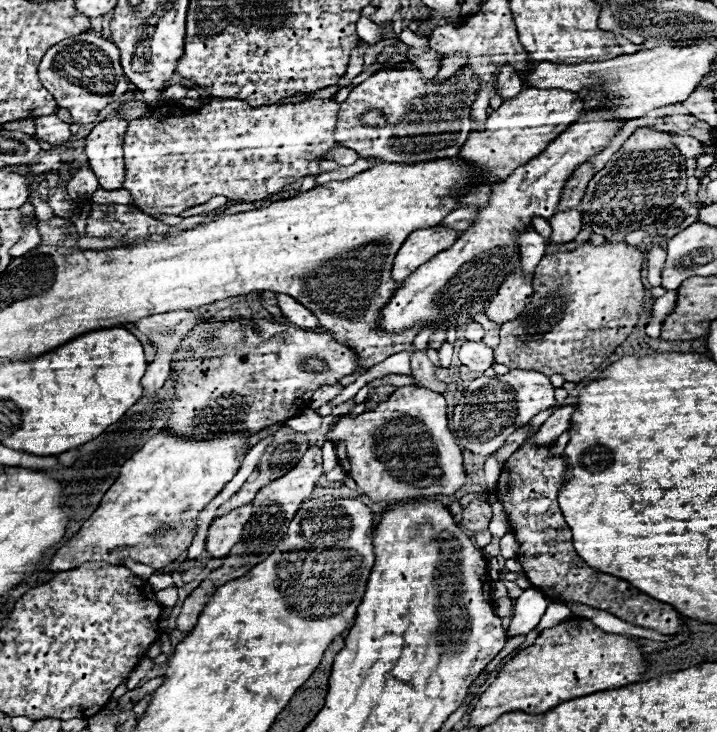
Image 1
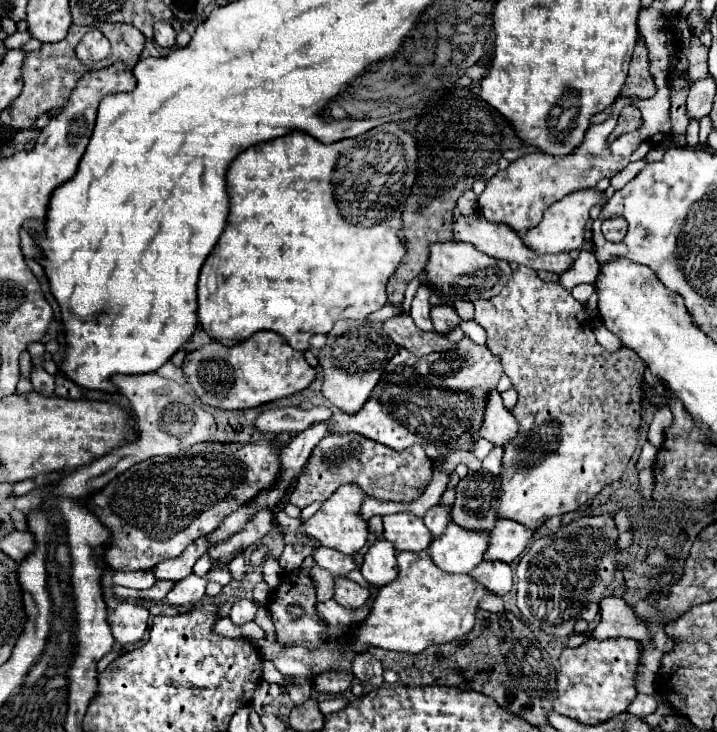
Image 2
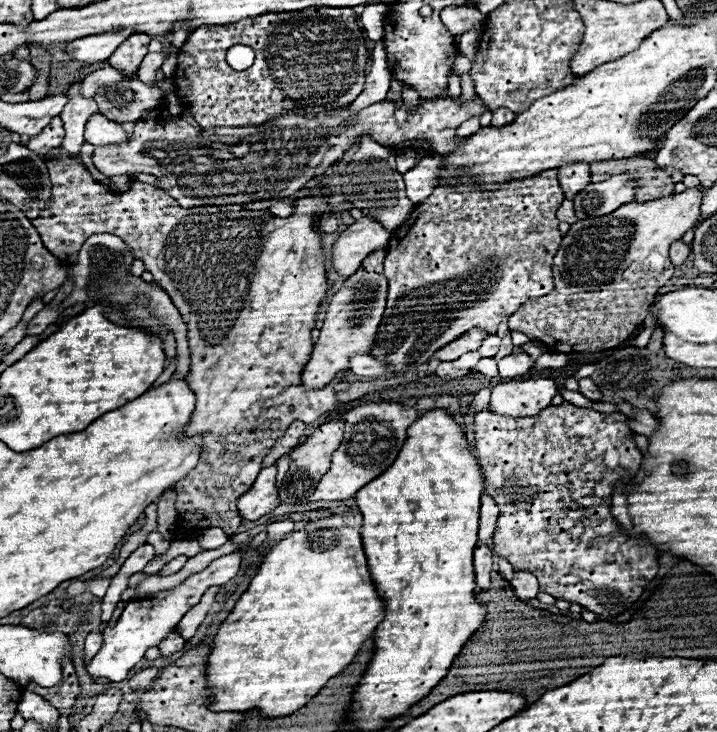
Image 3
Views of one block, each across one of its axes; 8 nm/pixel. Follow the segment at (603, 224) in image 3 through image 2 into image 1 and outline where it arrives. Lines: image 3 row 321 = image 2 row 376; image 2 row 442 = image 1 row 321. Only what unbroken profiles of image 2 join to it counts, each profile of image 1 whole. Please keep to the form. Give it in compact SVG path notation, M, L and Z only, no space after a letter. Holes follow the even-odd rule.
M586 242L572 252L544 256L536 266L532 302L518 318L500 326L500 344L494 348L494 362L508 368L538 370L546 376L562 374L568 382L584 380L628 338L640 318L646 296L640 278L642 260L644 252L624 242L608 242L602 246Z

